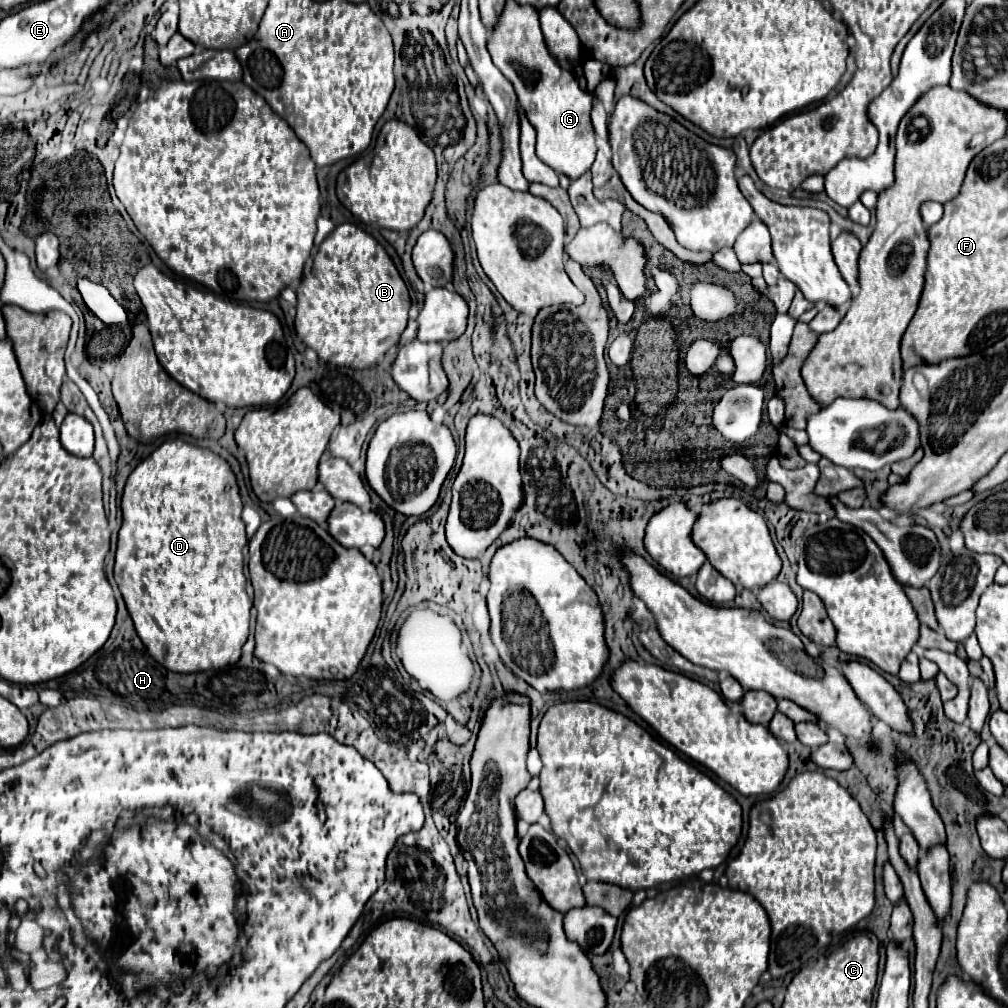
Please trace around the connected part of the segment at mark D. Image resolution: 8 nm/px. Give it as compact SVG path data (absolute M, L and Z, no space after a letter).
M177 439L167 441L159 449L155 449L151 453L151 459L143 459L127 479L125 493L121 499L123 525L119 529L119 539L117 539L115 581L125 599L129 615L135 623L137 635L141 637L143 645L147 647L147 653L169 671L199 673L199 671L209 671L209 669L223 669L227 665L235 665L241 659L241 647L245 645L245 641L249 637L249 617L251 617L251 607L253 607L249 595L245 593L247 579L243 575L243 547L247 545L247 537L245 537L245 523L241 519L241 507L243 507L243 503L239 497L237 479L229 467L229 463L209 449L193 447L193 445L189 445L185 441L177 441Z

